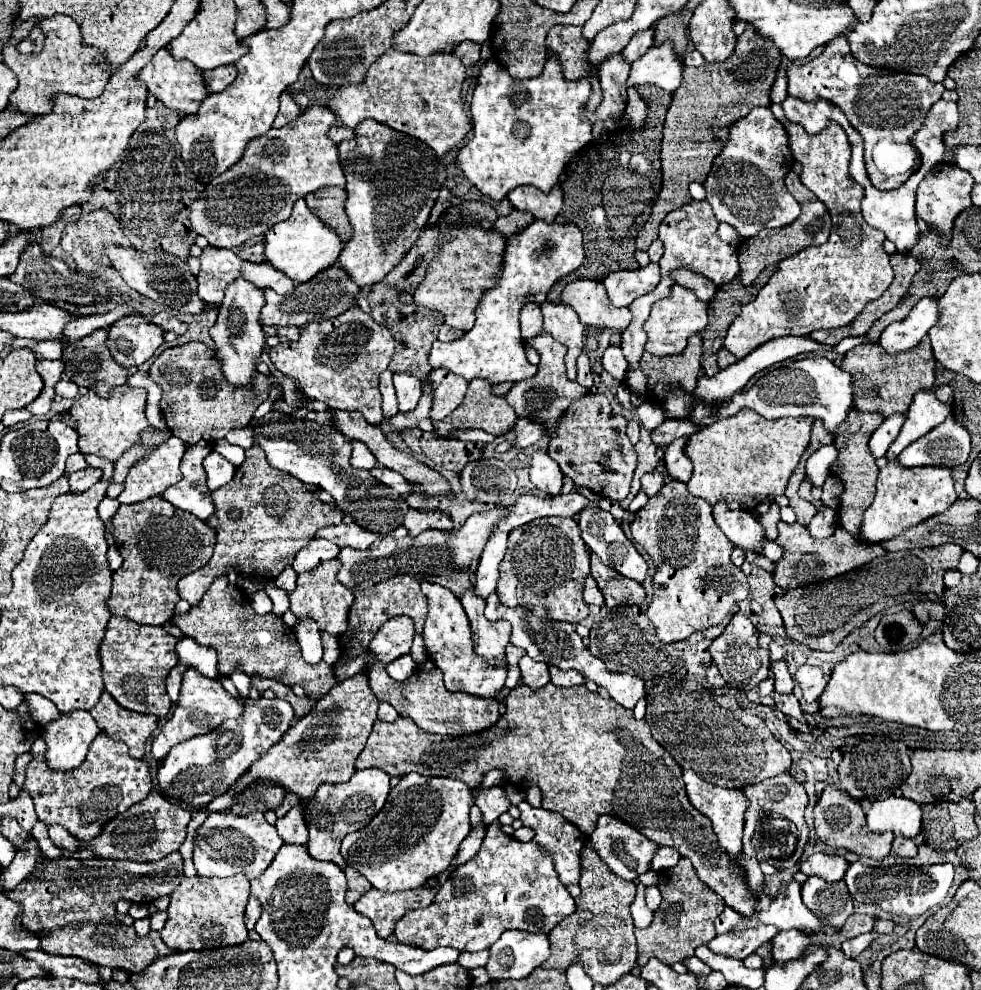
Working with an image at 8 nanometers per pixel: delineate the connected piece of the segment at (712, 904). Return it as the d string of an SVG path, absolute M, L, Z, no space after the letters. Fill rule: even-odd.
M680 859L676 867L666 873L660 873L662 903L654 913L654 923L648 929L636 929L638 939L638 965L644 967L648 959L658 957L662 963L672 965L694 955L694 949L706 945L716 937L714 919L724 911L724 901L716 895L708 885L700 883L692 863L688 859Z

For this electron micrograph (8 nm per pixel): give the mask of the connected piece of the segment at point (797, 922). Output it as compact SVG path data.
M790 881L780 885L778 895L774 897L774 901L770 903L770 907L766 911L758 911L756 915L752 915L752 919L742 919L740 927L736 929L750 929L750 927L758 927L760 923L764 925L776 925L782 931L786 929L798 929L804 933L814 933L820 925L818 917L802 903L800 897L800 883L798 881Z

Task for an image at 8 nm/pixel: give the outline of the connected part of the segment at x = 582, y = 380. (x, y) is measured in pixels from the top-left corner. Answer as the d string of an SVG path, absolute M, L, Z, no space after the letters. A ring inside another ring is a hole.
M584 351L578 357L578 383L586 389L592 389L592 371L590 371L590 355Z

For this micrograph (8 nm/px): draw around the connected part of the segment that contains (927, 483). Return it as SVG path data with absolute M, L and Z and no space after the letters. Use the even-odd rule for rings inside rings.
M890 459L886 467L880 469L874 503L864 511L862 539L866 543L882 543L892 539L904 529L946 511L956 499L954 481L948 467L904 467L896 459Z

